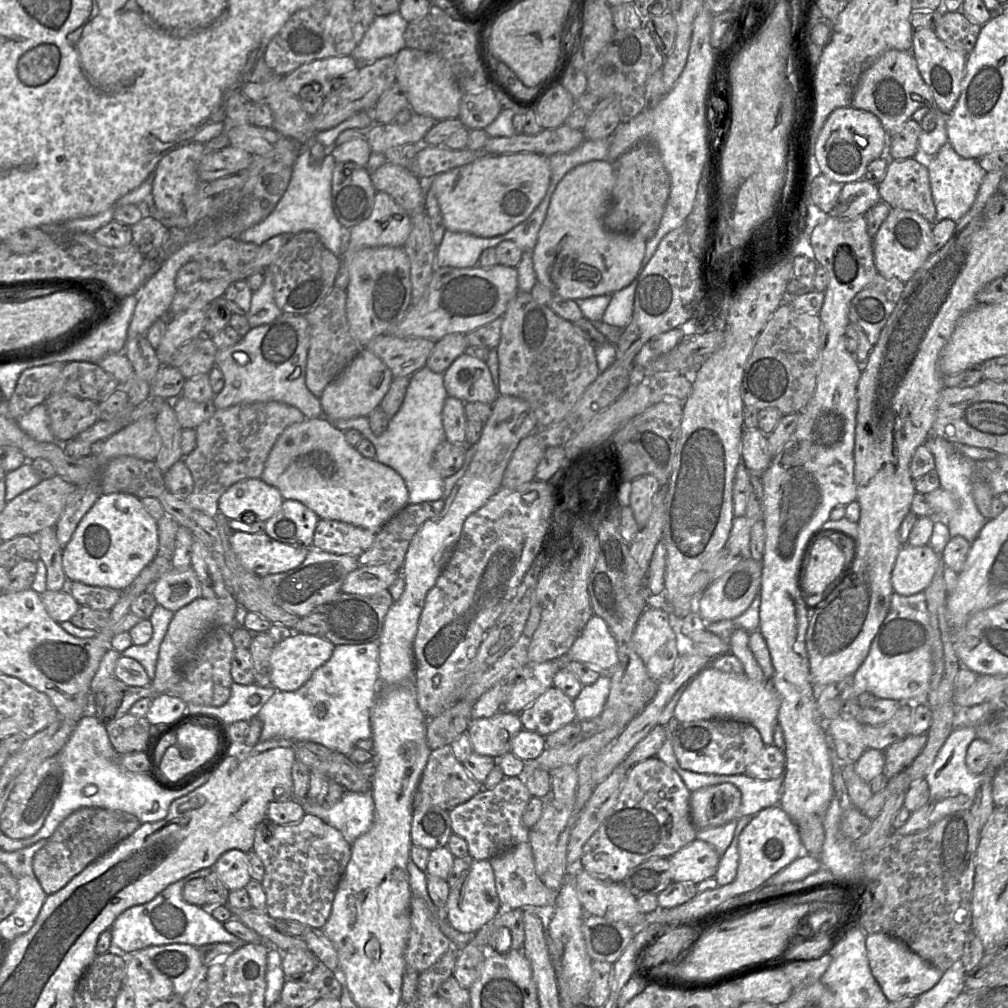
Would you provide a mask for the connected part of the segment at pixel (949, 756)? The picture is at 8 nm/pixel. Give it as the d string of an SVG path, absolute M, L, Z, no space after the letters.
M975 726L953 729L942 745L924 779L929 786L929 799L924 806L910 814L907 822L893 830L898 835L909 835L928 828L945 816L961 810L968 810L974 803L978 788L985 781L992 781L997 771L985 771L973 774L966 765L966 752L970 743L976 738Z

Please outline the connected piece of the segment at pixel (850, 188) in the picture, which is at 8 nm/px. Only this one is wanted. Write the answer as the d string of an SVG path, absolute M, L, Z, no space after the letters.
M865 179L843 184L832 210L827 213L839 219L864 215L881 201L877 185Z

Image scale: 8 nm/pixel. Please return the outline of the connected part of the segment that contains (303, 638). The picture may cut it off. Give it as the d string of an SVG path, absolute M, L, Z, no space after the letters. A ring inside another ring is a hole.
M293 633L276 643L270 656L271 686L279 691L296 691L309 680L316 669L330 659L334 648L335 645L331 642L304 633Z

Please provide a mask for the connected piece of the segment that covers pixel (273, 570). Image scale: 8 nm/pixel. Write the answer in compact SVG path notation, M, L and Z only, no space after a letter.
M233 531L230 545L242 565L262 578L296 568L309 552L309 548L279 542L264 532Z

